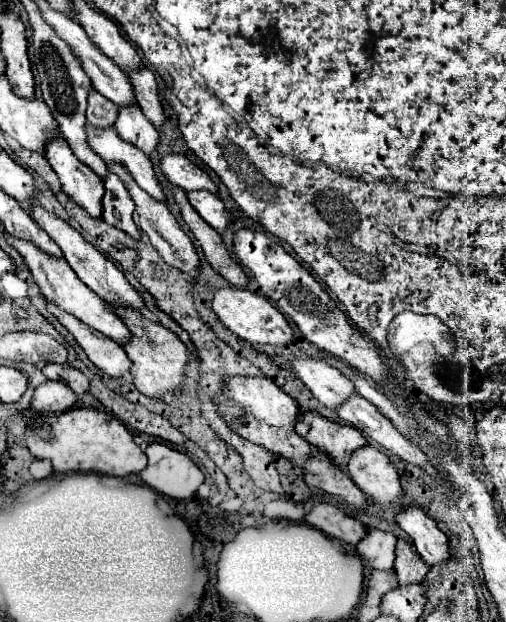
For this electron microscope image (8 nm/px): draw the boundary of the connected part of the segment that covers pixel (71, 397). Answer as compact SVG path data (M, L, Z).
M46 381L34 391L32 409L60 413L60 411L74 407L76 403L78 403L78 395L72 393L68 385L64 385L62 381Z

